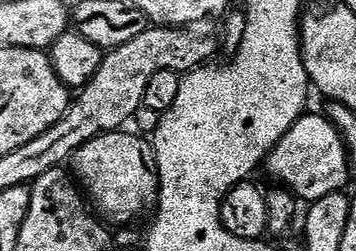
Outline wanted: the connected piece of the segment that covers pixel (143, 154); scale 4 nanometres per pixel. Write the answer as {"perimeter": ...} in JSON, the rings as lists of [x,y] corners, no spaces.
{"perimeter":[[[121,129],[94,137],[79,147],[70,160],[71,166],[76,166],[74,175],[79,186],[90,199],[92,194],[95,210],[105,220],[113,219],[116,223],[132,223],[139,215],[151,212],[160,193],[160,175],[156,171],[156,153],[152,144],[147,138],[129,131]]]}

